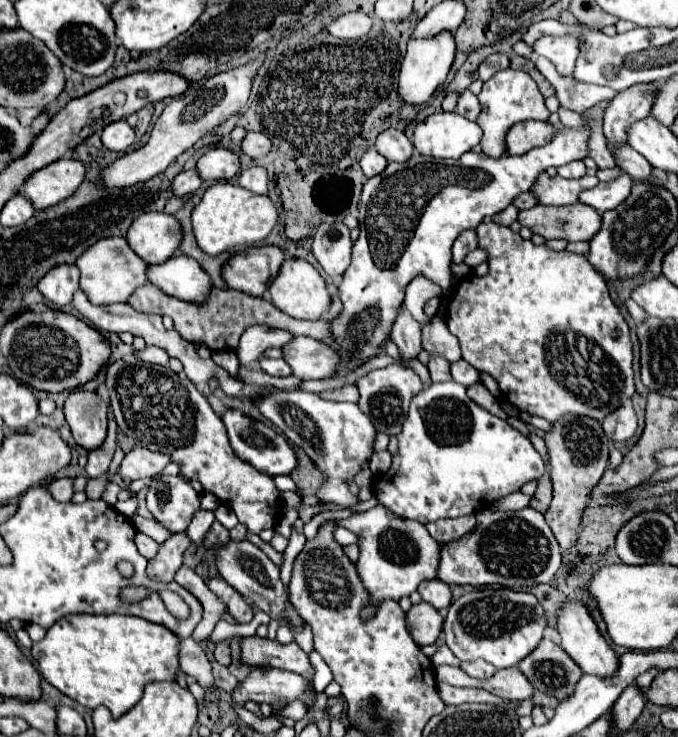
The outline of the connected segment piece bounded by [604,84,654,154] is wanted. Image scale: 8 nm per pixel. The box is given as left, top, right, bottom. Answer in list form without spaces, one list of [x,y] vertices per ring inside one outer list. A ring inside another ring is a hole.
[[[636,84],[630,90],[624,90],[614,96],[610,106],[604,112],[604,138],[614,154],[618,146],[626,142],[626,130],[630,130],[630,122],[638,122],[650,114],[652,108],[652,84]]]

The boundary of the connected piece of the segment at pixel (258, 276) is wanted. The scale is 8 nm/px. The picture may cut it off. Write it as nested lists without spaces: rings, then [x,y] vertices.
[[[252,246],[230,256],[222,266],[222,280],[228,288],[262,296],[270,280],[278,274],[284,252],[276,246]]]

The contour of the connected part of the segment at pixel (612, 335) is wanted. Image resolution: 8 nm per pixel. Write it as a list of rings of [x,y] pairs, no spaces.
[[[480,222],[478,228],[478,240],[480,240],[480,248],[484,248],[488,252],[488,274],[486,276],[474,276],[474,278],[462,278],[460,284],[452,290],[452,298],[450,298],[450,306],[448,306],[448,318],[446,324],[450,328],[450,332],[460,340],[460,348],[462,348],[462,358],[472,364],[474,368],[478,368],[480,372],[490,374],[502,394],[508,398],[510,404],[514,404],[518,410],[534,414],[534,416],[542,416],[550,422],[556,422],[558,418],[566,416],[566,414],[576,414],[576,416],[588,416],[594,420],[604,420],[606,414],[614,412],[618,406],[622,406],[624,400],[630,400],[636,394],[636,386],[634,386],[634,370],[632,370],[632,340],[630,340],[630,328],[626,324],[626,320],[622,318],[618,306],[612,302],[610,298],[610,290],[606,286],[606,280],[590,266],[590,262],[584,256],[578,254],[568,254],[568,252],[552,252],[548,250],[544,244],[542,246],[534,246],[530,240],[524,240],[520,234],[514,234],[510,228],[500,226],[496,222]]]

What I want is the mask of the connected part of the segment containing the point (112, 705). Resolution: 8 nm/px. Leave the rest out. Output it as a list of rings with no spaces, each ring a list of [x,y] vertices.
[[[74,614],[58,620],[46,636],[32,646],[32,656],[40,666],[40,674],[62,694],[80,702],[86,708],[106,706],[114,716],[126,714],[142,698],[144,686],[150,682],[176,682],[180,670],[180,638],[160,626],[138,616],[96,616],[96,614]]]

